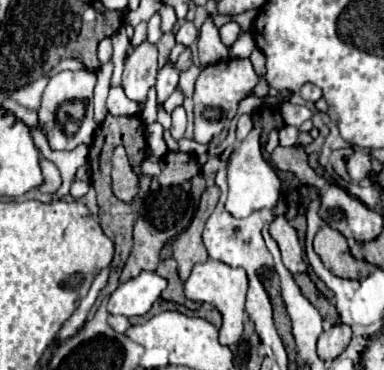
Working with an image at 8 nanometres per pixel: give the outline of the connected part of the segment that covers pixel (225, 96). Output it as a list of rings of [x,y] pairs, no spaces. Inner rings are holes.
[[[222,60],[202,68],[194,88],[194,140],[200,144],[212,142],[236,116],[238,102],[258,84],[258,76],[250,60]]]

